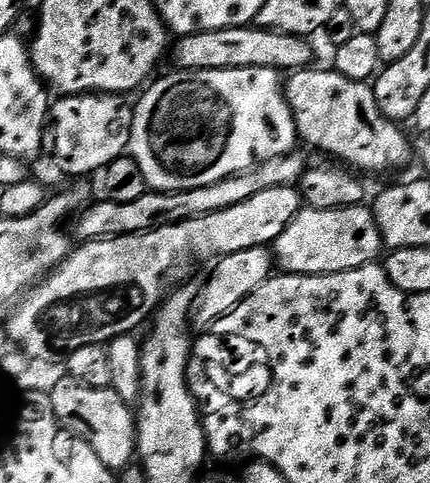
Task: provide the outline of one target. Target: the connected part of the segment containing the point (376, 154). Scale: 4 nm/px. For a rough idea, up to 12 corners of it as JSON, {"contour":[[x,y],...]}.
{"contour":[[331,67],[285,85],[298,140],[367,173],[412,164],[368,82]]}

